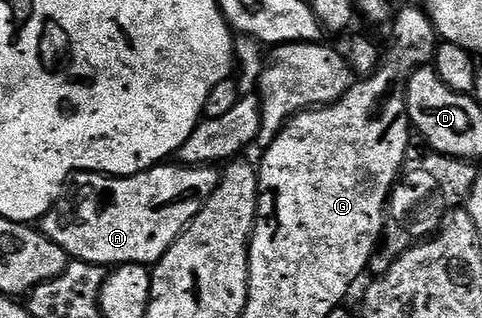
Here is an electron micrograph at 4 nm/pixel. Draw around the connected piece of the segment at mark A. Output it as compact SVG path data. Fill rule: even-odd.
M157 165L136 175L102 175L81 171L60 192L56 204L39 220L39 230L73 260L115 269L123 263L155 265L204 203L220 180L215 166Z

